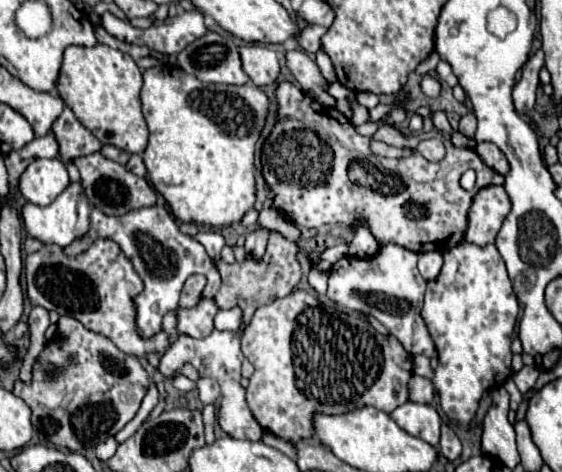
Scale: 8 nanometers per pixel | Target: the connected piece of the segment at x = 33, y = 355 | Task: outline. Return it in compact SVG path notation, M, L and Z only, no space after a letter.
M33 306L27 324L29 324L30 346L23 358L19 379L28 385L32 380L33 365L43 351L43 346L47 344L47 340L45 340L45 330L49 326L47 310L41 306Z

